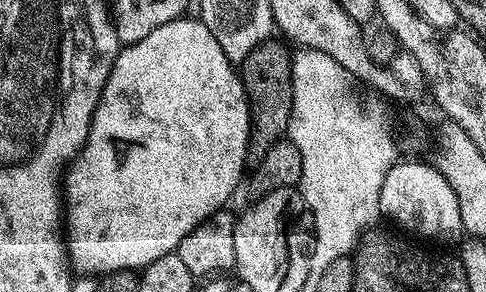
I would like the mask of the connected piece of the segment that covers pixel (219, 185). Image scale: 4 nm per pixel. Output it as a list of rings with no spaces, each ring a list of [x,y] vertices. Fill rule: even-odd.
[[[178,19],[171,23],[163,23],[163,27],[155,27],[155,31],[151,31],[151,35],[147,35],[147,39],[139,39],[134,45],[124,46],[118,52],[115,63],[111,67],[111,75],[107,75],[107,83],[101,92],[101,98],[97,104],[97,110],[93,116],[93,122],[89,128],[89,134],[85,140],[85,146],[77,152],[77,156],[68,162],[67,168],[63,173],[63,240],[67,250],[67,261],[74,270],[78,269],[81,275],[104,275],[106,273],[115,272],[117,269],[134,269],[136,271],[144,270],[145,266],[150,265],[155,259],[159,259],[163,255],[174,252],[178,243],[183,240],[191,230],[199,227],[199,223],[203,223],[213,213],[218,213],[220,209],[226,208],[230,203],[229,196],[237,189],[237,184],[242,184],[243,174],[247,169],[247,158],[249,156],[249,100],[245,97],[245,88],[241,82],[238,70],[235,68],[234,62],[227,59],[227,55],[223,55],[223,47],[219,47],[219,43],[215,43],[215,35],[211,35],[211,31],[207,31],[207,27],[200,19],[193,21],[185,21],[186,19]]]

